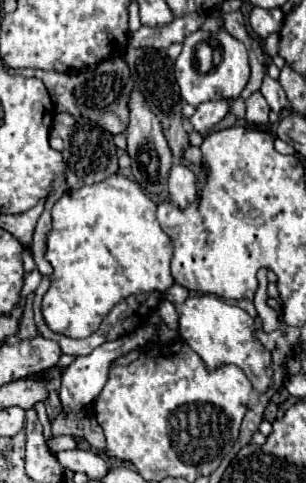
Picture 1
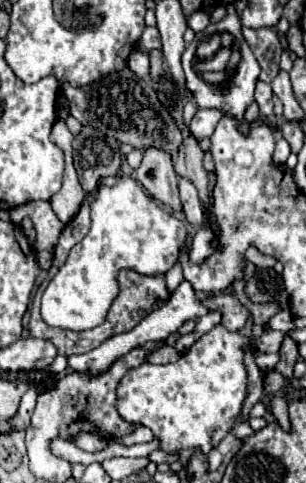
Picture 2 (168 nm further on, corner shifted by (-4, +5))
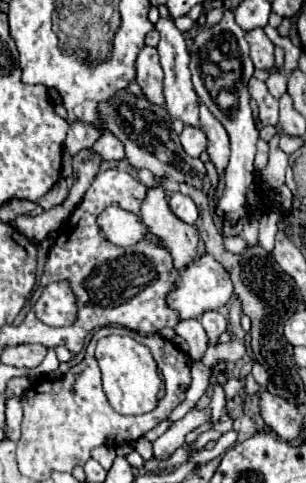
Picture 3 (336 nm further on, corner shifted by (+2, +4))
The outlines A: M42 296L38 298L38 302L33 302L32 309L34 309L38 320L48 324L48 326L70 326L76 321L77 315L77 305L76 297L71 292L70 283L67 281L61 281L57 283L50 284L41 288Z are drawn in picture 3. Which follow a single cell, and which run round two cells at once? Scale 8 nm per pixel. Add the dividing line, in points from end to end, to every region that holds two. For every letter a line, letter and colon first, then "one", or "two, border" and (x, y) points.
A: one

